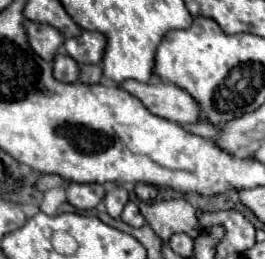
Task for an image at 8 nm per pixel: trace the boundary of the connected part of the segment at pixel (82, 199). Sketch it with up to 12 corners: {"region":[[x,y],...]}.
{"region":[[70,182],[68,202],[92,210],[104,200],[102,184]]}

